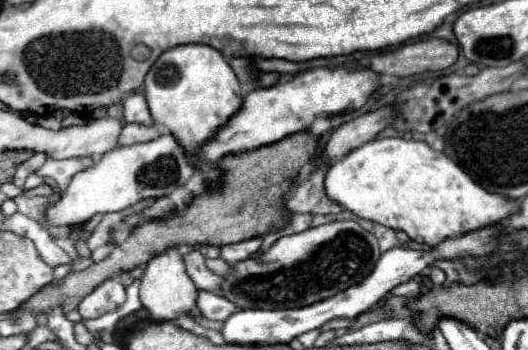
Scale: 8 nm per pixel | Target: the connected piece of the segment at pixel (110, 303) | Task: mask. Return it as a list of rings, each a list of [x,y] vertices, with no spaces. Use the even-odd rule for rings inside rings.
[[[105,279],[79,303],[83,319],[95,319],[107,311],[115,311],[125,303],[125,287],[117,279]]]

